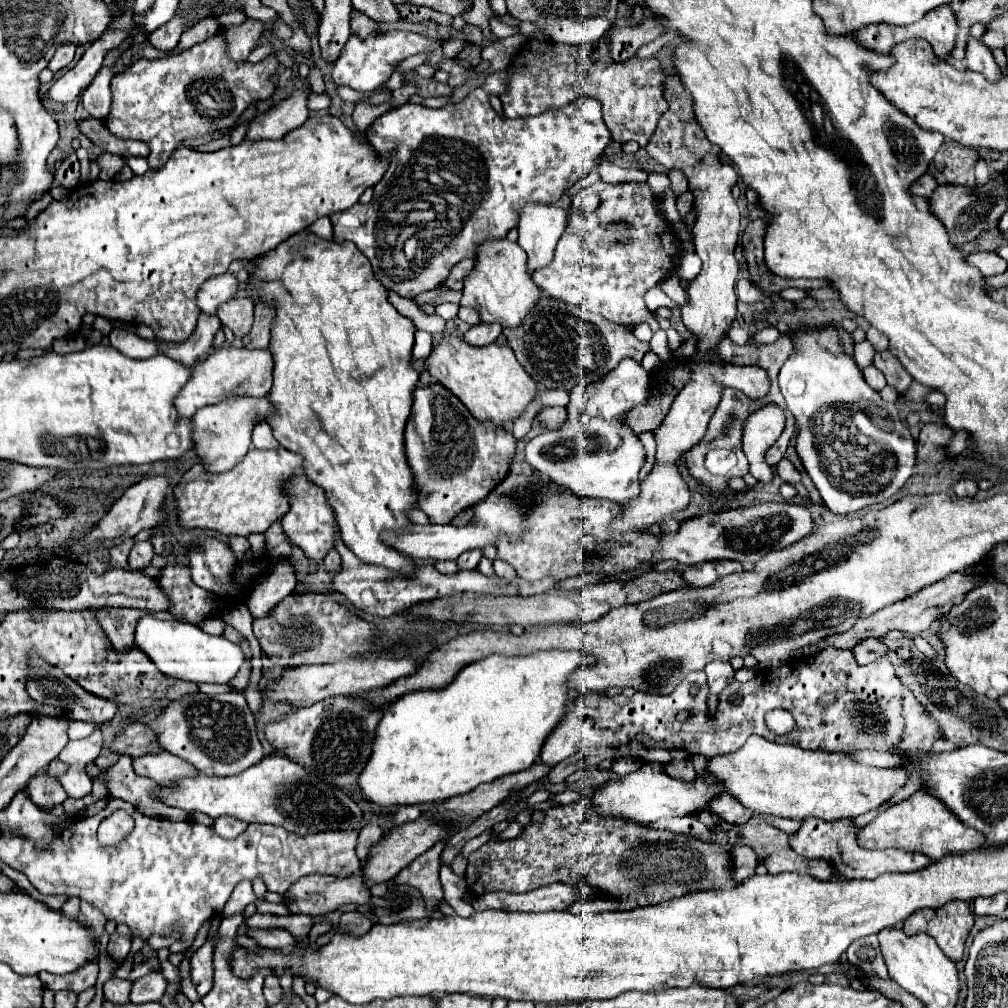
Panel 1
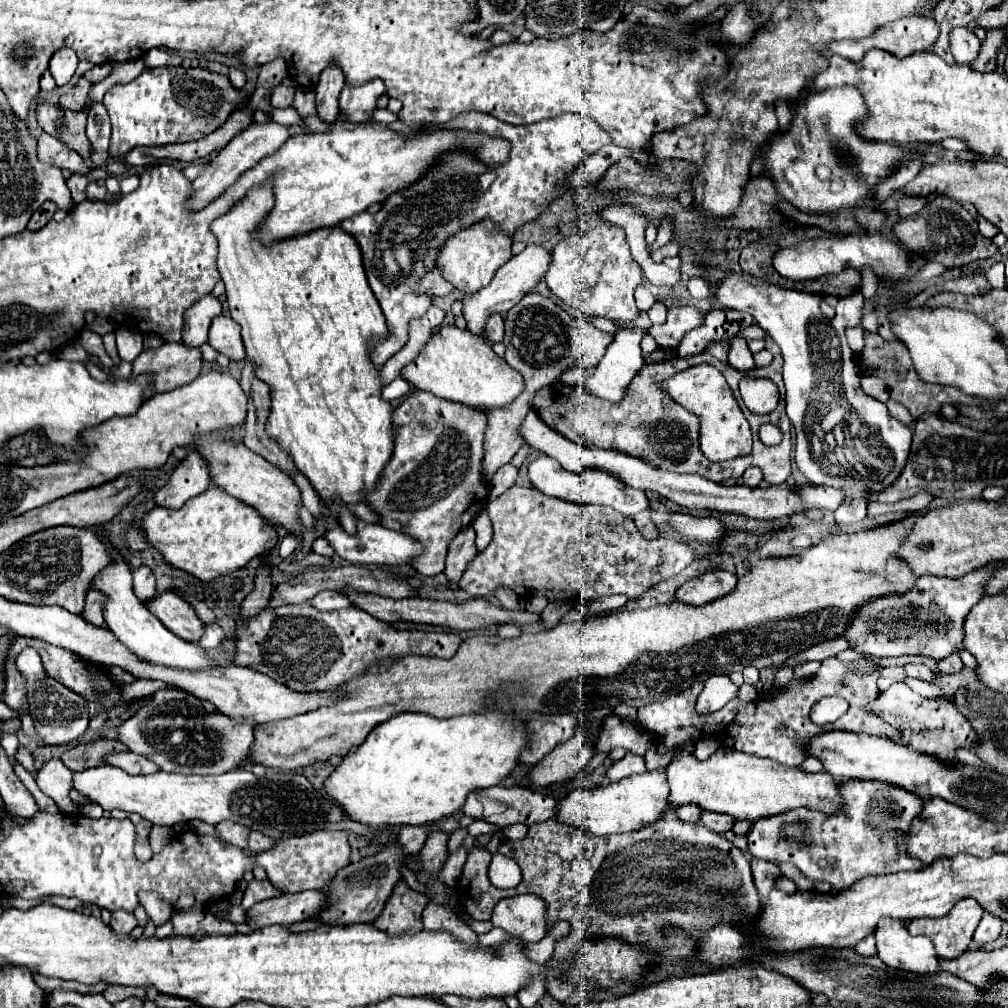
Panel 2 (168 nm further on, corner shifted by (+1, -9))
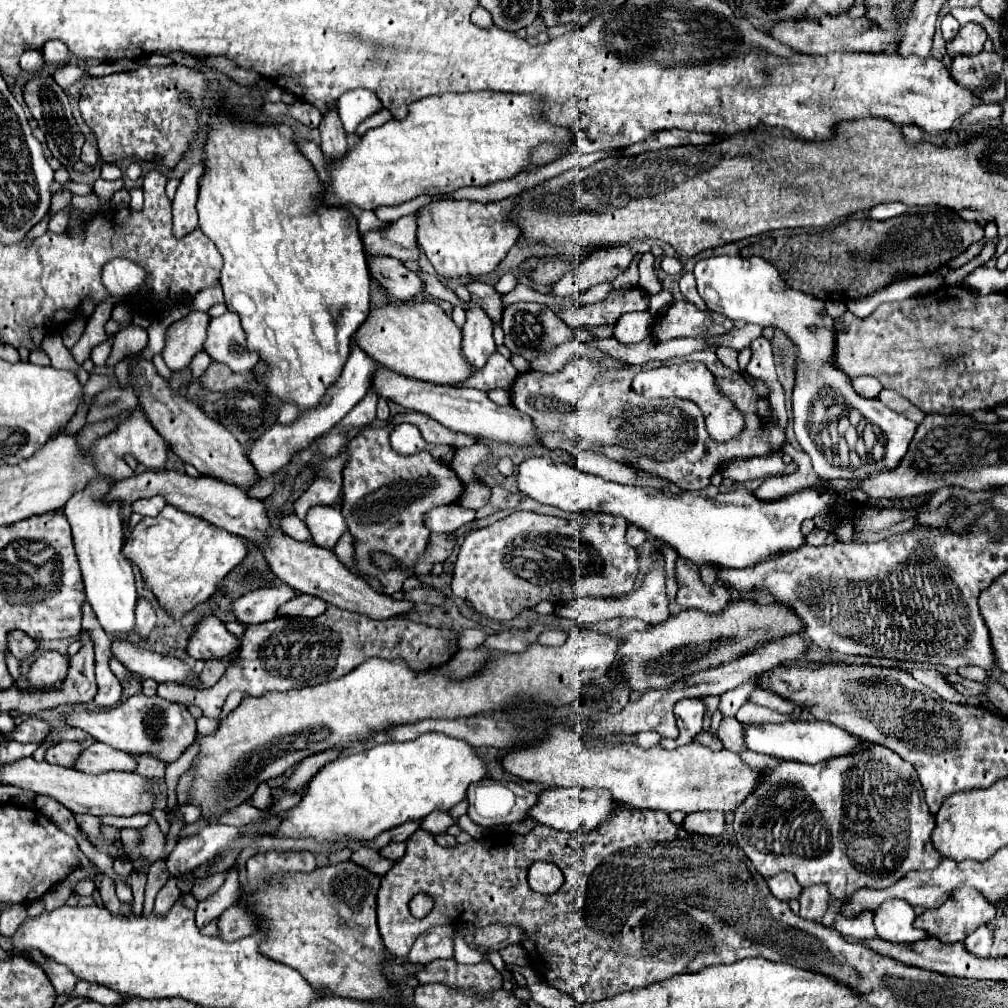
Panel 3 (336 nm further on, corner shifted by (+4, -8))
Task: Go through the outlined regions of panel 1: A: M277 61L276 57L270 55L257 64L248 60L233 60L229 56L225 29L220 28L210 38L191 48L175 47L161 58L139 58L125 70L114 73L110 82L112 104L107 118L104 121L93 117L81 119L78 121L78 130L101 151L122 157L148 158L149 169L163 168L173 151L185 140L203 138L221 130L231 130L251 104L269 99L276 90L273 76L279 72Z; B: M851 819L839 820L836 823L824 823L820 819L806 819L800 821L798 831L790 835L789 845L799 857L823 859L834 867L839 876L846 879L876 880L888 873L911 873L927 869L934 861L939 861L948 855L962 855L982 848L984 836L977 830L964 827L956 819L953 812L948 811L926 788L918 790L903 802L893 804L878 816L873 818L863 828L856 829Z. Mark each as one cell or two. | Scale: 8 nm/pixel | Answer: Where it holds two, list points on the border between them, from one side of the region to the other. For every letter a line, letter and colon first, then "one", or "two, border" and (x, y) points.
A: two, border (104, 121), (104, 126), (112, 135), (144, 142), (149, 150), (147, 152), (148, 157)
B: two, border (858, 829), (855, 839), (863, 848), (900, 848), (923, 853), (933, 861)

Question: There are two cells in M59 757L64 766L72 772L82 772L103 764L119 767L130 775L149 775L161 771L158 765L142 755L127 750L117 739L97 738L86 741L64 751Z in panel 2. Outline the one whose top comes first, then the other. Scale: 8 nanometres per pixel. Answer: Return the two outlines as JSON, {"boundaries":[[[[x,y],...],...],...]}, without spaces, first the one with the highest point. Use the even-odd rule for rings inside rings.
{"boundaries":[[[[97,738],[64,751],[60,754],[59,759],[64,762],[64,766],[70,771],[82,772],[105,764],[103,757],[108,756],[109,753],[126,750],[126,746],[117,739]]],[[[130,750],[109,753],[108,756],[103,757],[103,761],[107,765],[123,769],[130,775],[149,775],[155,771],[161,771],[158,765]]]]}

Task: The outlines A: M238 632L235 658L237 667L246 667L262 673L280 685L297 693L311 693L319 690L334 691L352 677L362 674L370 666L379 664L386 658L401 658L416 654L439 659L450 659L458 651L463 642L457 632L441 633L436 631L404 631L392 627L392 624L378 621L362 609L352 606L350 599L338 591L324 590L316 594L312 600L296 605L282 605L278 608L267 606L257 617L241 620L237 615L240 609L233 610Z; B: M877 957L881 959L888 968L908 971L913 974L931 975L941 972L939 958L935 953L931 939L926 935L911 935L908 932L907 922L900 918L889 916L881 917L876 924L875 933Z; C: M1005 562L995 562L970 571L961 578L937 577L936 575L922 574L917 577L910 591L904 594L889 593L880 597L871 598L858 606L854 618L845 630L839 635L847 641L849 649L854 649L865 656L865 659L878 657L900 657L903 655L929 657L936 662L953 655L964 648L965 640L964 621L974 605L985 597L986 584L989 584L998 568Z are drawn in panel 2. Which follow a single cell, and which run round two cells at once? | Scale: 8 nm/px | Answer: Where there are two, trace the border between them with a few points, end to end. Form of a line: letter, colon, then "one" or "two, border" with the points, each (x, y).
A: two, border (309, 601), (315, 609), (323, 611), (351, 606)
B: one
C: one

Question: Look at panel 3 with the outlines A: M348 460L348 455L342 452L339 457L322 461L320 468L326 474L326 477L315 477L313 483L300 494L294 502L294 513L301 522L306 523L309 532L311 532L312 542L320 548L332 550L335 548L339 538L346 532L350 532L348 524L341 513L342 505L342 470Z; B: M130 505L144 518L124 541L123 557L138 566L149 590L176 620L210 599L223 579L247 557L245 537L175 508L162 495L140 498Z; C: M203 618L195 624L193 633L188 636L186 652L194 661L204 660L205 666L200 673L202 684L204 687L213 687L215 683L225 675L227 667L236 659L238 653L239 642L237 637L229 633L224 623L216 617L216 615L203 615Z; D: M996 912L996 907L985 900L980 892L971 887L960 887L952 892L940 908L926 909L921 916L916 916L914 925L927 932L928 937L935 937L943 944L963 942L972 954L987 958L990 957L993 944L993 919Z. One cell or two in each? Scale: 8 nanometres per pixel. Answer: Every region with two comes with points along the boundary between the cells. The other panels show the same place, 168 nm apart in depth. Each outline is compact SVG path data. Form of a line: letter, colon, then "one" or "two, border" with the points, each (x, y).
A: two, border (340, 506), (338, 504), (314, 505), (306, 513), (306, 522)
B: two, border (168, 503), (155, 515), (144, 517)
C: two, border (205, 661), (214, 657), (225, 657), (230, 662)
D: two, border (992, 922), (981, 923), (963, 942)

